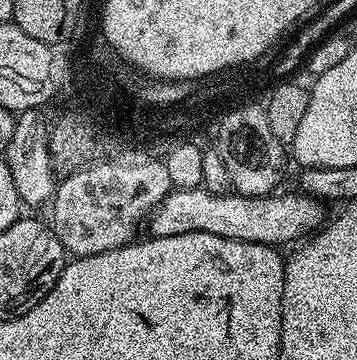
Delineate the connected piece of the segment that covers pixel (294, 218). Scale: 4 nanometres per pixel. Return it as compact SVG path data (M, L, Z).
M202 186L177 188L168 194L151 213L150 235L156 237L204 232L217 234L217 238L233 238L241 242L272 246L284 246L283 244L289 243L290 240L302 241L310 237L324 223L325 204L318 196L309 196L299 190L294 191L280 191L278 194L269 196L240 196L234 193L222 196L211 194Z

